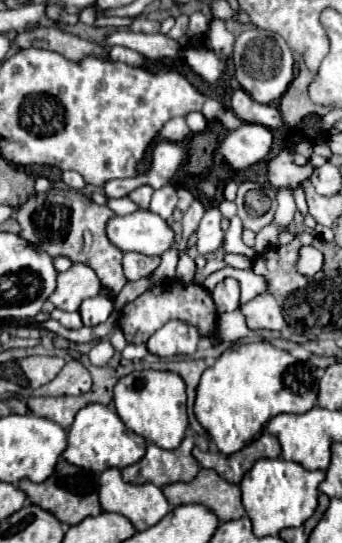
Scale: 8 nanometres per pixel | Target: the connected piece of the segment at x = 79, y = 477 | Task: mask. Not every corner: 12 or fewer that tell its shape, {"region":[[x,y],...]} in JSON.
{"region":[[59,460],[55,476],[17,484],[65,524],[101,514],[97,482]]}

